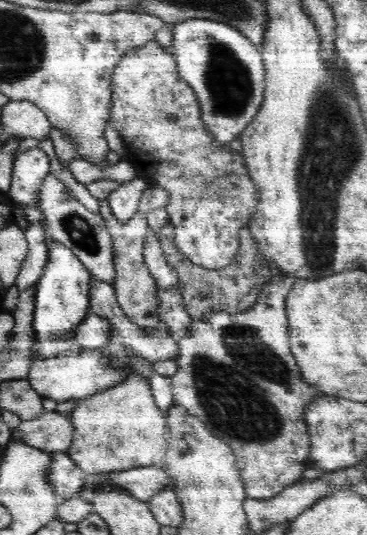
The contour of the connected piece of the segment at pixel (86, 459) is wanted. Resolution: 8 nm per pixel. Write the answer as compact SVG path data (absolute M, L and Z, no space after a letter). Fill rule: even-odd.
M133 371L118 384L77 401L69 415L75 430L66 453L87 475L159 466L167 453L166 420L155 403L150 379Z

